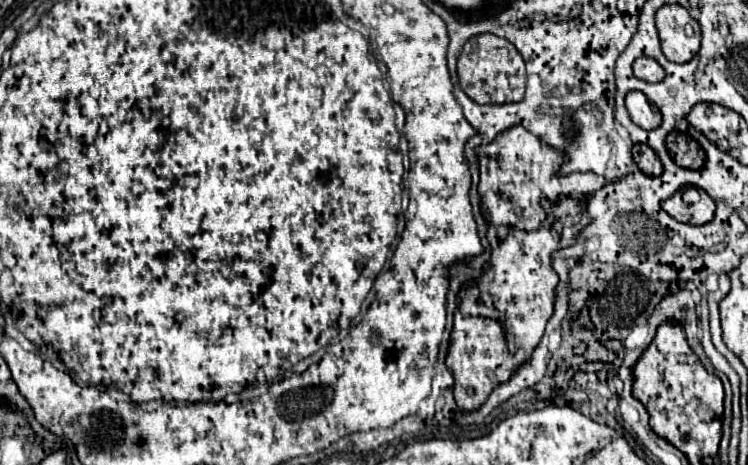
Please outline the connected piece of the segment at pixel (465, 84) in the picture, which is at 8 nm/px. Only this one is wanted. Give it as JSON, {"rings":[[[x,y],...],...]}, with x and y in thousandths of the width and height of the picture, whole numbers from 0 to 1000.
{"rings":[[[662,73],[632,77],[611,129],[611,163],[619,198],[638,224],[697,219],[703,194],[703,146],[691,103]]]}

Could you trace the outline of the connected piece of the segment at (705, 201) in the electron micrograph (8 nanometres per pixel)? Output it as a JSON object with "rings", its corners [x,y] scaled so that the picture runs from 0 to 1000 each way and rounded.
{"rings":[[[937,409],[937,430],[932,439],[916,439],[910,426],[910,413],[902,413],[897,426],[884,434],[884,447],[892,460],[897,460],[897,469],[926,486],[945,482],[948,473],[953,473],[953,460],[956,460],[956,434],[943,409]]]}

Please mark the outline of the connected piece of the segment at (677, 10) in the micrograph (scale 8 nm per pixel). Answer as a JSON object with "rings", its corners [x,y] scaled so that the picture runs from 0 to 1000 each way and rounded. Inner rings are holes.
{"rings":[[[889,9],[876,30],[884,108],[892,129],[913,138],[929,120],[937,95],[934,52],[908,9]],[[916,56],[926,56],[926,77],[916,77]]]}

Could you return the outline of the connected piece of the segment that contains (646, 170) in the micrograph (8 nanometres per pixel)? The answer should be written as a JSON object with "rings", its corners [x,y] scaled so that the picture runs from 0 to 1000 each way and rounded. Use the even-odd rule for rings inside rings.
{"rings":[[[849,310],[844,318],[844,331],[846,331],[846,344],[860,374],[881,378],[886,370],[886,357],[884,357],[881,340],[876,335],[876,327],[865,310]]]}

